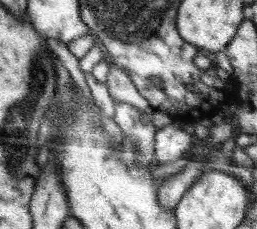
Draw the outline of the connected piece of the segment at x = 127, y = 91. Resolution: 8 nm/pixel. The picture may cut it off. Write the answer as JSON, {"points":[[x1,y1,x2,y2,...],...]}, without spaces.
{"points":[[110,63,107,74,107,82,111,99,115,101,124,101,137,107,142,113,150,116,154,109,148,104,148,101,137,91,133,82,128,78,127,72,114,63]]}

